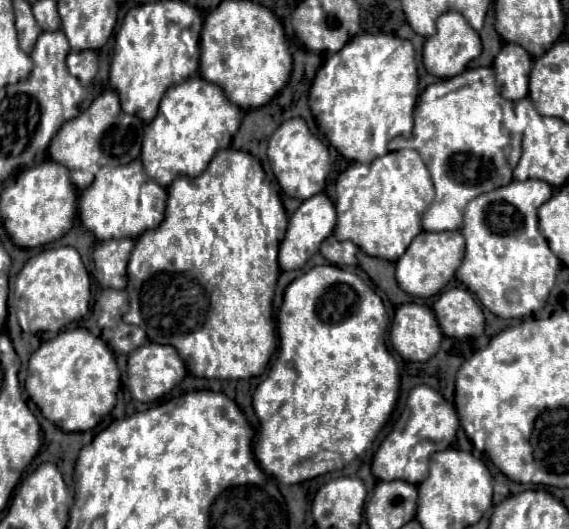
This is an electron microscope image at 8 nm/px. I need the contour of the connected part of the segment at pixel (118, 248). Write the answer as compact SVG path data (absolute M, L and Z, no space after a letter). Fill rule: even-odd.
M108 239L98 241L92 253L93 275L103 288L124 289L126 287L126 265L132 253L134 239Z

